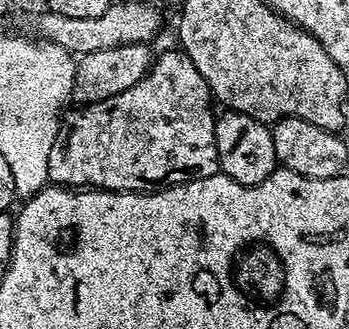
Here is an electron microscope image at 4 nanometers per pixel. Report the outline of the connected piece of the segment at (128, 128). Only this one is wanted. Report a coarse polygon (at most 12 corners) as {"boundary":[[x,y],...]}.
{"boundary":[[167,49],[64,112],[55,187],[149,193],[220,172],[211,89]]}

